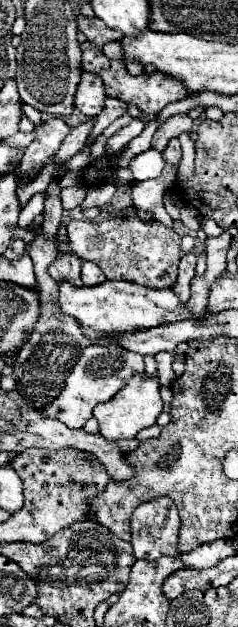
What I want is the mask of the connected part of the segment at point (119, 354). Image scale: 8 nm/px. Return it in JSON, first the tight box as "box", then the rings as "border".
{"box":[42,345,144,427],"border":[[[106,345],[106,347],[86,347],[82,351],[82,357],[74,365],[72,373],[66,379],[66,385],[62,393],[42,411],[44,417],[60,417],[62,423],[68,427],[82,427],[92,417],[92,407],[108,401],[116,391],[120,391],[130,377],[140,375],[144,377],[144,357],[136,355],[132,351],[126,351],[122,345]]]}

